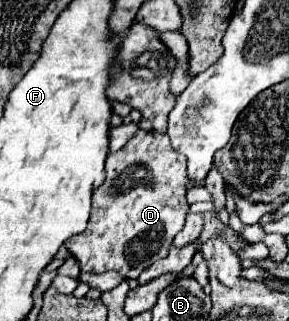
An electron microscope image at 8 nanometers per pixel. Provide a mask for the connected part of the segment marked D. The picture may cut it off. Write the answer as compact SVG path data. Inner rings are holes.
M141 129L119 153L107 155L105 171L105 183L93 193L87 229L67 239L65 247L85 273L117 271L137 279L141 271L167 255L173 237L185 225L187 161L171 147L167 135Z

